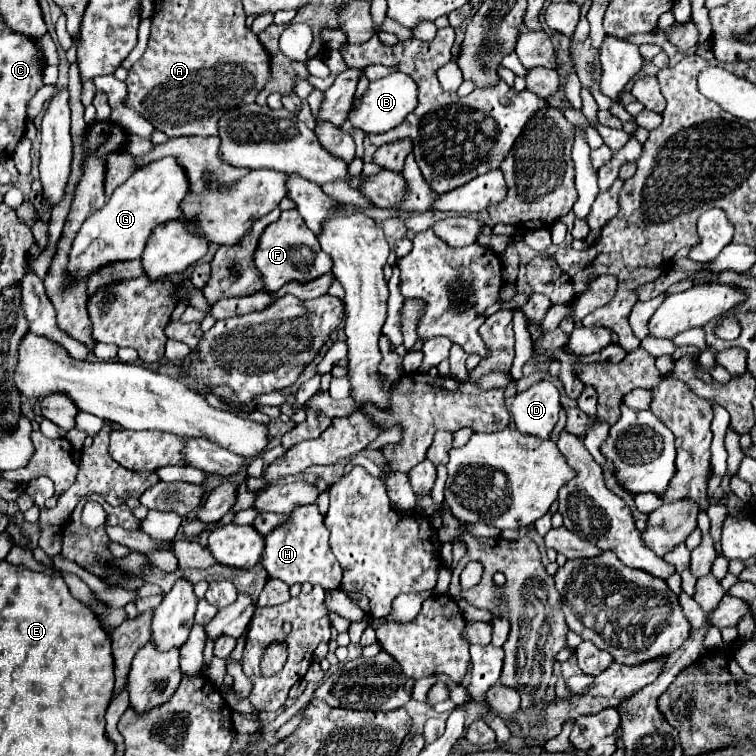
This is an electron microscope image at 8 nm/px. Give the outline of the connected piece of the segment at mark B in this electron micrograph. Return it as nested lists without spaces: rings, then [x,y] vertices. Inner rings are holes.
[[[391,72],[389,76],[369,84],[367,92],[359,100],[359,104],[351,108],[347,118],[351,126],[361,130],[363,134],[383,134],[399,126],[407,118],[407,114],[411,114],[415,108],[417,108],[417,84],[403,72]]]

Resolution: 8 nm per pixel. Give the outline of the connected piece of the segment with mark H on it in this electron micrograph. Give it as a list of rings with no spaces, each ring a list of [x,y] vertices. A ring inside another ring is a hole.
[[[317,504],[293,508],[291,516],[269,536],[265,536],[265,548],[259,564],[263,564],[263,568],[267,570],[267,578],[277,578],[289,586],[308,582],[320,585],[325,591],[340,587],[343,570],[329,548],[329,532],[325,530],[323,516],[315,512],[315,508]]]

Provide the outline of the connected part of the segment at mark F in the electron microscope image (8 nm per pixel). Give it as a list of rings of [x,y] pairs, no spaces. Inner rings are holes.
[[[297,210],[281,212],[281,218],[265,228],[259,238],[253,262],[263,276],[263,292],[267,294],[275,294],[287,282],[307,282],[331,272],[331,258],[321,250],[317,236],[305,226]]]

